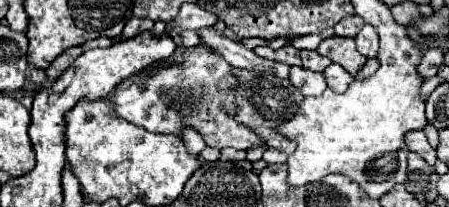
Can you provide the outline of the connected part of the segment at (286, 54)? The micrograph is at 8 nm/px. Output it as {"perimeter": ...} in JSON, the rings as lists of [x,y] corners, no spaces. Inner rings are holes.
{"perimeter":[[[285,45],[281,49],[271,49],[271,47],[257,47],[255,53],[259,57],[267,57],[267,59],[273,59],[273,61],[279,61],[279,63],[287,63],[287,65],[301,65],[301,57],[299,57],[299,51]]]}

